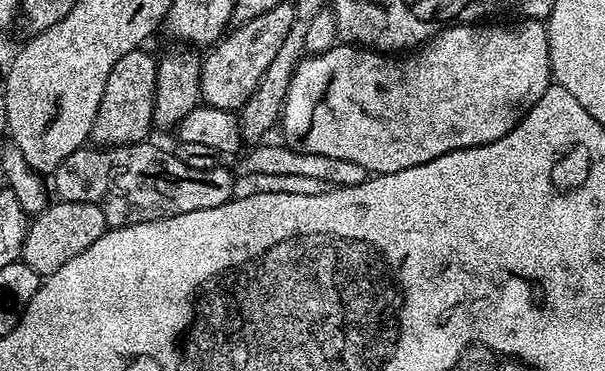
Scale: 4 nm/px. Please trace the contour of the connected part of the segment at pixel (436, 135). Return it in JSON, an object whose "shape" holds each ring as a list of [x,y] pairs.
{"shape":[[[521,20],[514,23],[517,24],[514,28],[504,28],[501,24],[504,23],[485,22],[480,26],[456,24],[454,28],[443,30],[432,40],[420,45],[412,54],[402,55],[400,59],[389,54],[374,52],[368,48],[354,46],[348,42],[337,42],[325,53],[306,55],[298,64],[295,74],[291,78],[291,86],[287,90],[285,104],[281,107],[279,128],[285,131],[284,143],[295,152],[323,154],[323,158],[343,158],[343,162],[356,162],[357,165],[363,166],[366,173],[380,174],[407,170],[411,166],[431,162],[443,154],[451,154],[455,150],[464,148],[478,148],[503,138],[523,119],[525,113],[529,111],[529,107],[537,104],[539,98],[543,98],[543,94],[549,89],[551,83],[551,73],[549,71],[549,30],[542,21]]]}

